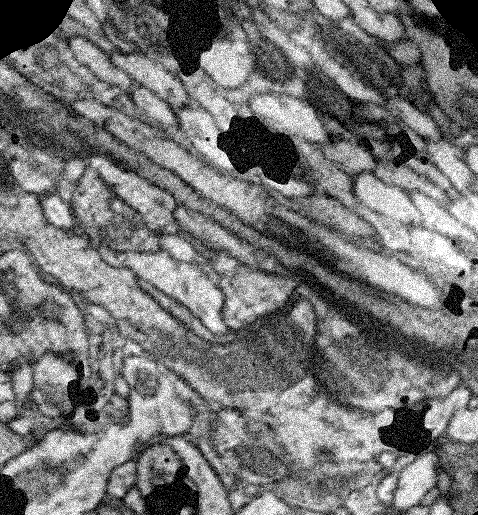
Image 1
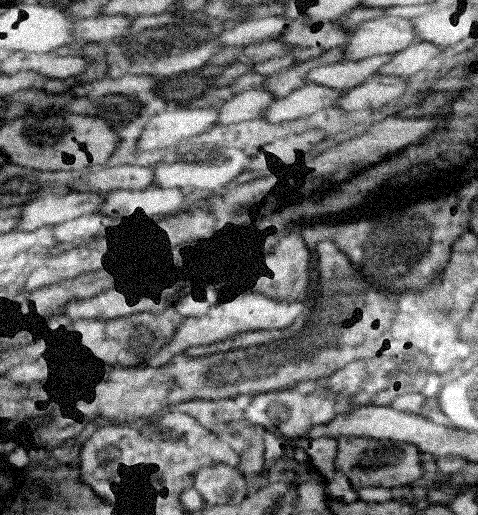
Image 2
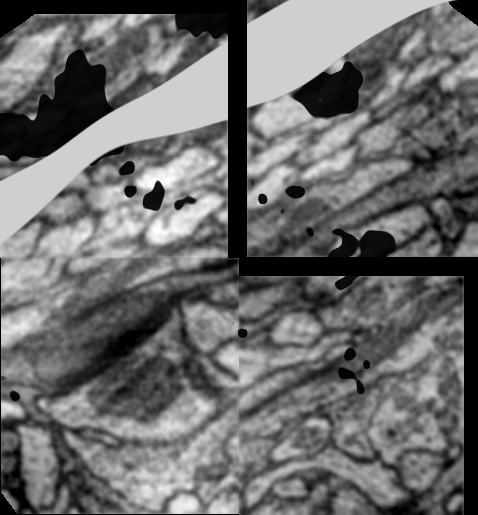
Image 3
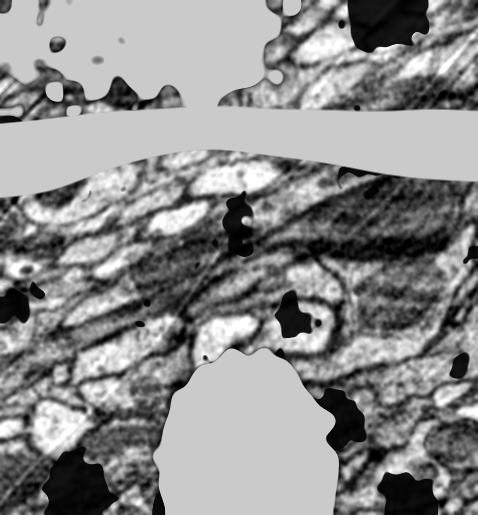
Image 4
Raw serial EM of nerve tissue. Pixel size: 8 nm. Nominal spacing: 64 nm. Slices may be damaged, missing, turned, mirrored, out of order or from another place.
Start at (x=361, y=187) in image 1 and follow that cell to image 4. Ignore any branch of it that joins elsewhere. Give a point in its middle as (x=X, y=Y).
(x=332, y=40)

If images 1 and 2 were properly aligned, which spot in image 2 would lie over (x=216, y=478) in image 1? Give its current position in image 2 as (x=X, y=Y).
(x=397, y=413)

